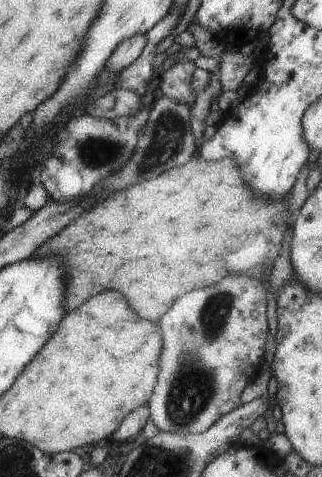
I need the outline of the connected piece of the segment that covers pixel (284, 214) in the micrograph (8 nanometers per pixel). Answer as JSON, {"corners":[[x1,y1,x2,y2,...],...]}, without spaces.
{"corners":[[194,155,188,163,173,167,161,173,158,177,140,182,136,185,131,185,128,189,116,192,105,200,100,200,78,219,66,225,55,236,52,236,42,243,42,245,39,245,32,256,58,254,63,257,67,265,67,274,70,277,70,293,66,293,66,311,78,309,78,305,82,305,88,297,92,297,92,291,94,291,94,293,100,293,100,291,104,291,104,289,116,289,116,291,124,293,124,297,127,299,130,307,141,318,157,322,171,308,171,305,185,293,214,285,216,282,224,279,224,277,234,274,234,271,230,271,230,267,228,267,228,255,230,255,230,251,238,251,240,247,246,245,246,241,250,243,252,239,258,239,258,235,262,235,262,233,264,233,262,237,266,237,266,241,268,241,268,237,270,237,270,241,272,241,272,235,270,235,270,233,274,233,274,229,276,229,276,247,270,247,270,251,268,251,260,261,254,263,254,265,262,265,262,271,250,271,250,273,245,274,251,278,259,278,263,272,272,269,273,263,278,257,286,230,292,227,295,217,295,214,288,210,289,194,290,192,286,197,278,198,277,200,267,200,264,196,255,196,255,193,243,180,243,175,240,173,234,158,220,158,216,161,208,161,198,155]]}

